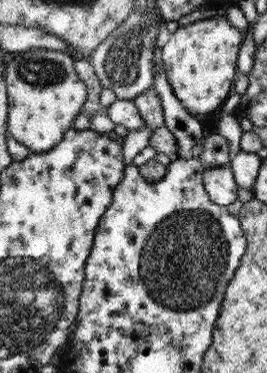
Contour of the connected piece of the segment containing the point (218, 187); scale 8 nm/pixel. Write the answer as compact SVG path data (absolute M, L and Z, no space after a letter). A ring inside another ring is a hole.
M229 166L205 169L204 187L211 200L221 206L229 206L237 200L237 184L233 180L233 172Z

